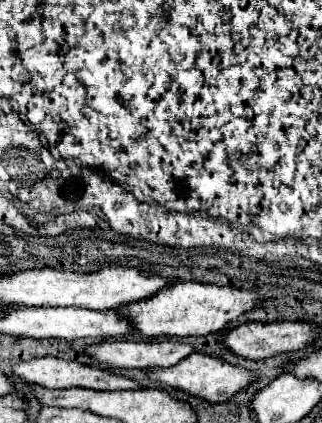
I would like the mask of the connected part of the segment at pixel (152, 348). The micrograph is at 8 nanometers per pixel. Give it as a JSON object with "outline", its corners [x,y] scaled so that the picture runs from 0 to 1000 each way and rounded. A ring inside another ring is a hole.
{"outline":[[[317,809],[267,823],[267,837],[348,870],[528,870],[590,842],[602,818],[571,809]]]}

